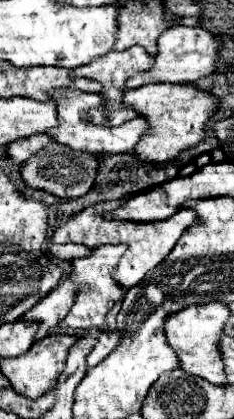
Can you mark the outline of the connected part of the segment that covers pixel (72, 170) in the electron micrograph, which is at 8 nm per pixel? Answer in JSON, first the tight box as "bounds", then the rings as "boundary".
{"bounds":[21,146,97,198],"boundary":[[[49,146],[43,152],[37,152],[31,160],[21,164],[21,176],[25,180],[27,186],[37,188],[37,190],[47,190],[53,196],[59,198],[79,198],[85,196],[95,180],[95,172],[97,172],[97,156],[91,154],[83,154],[83,152],[75,152],[71,148],[59,148],[59,146]]]}

